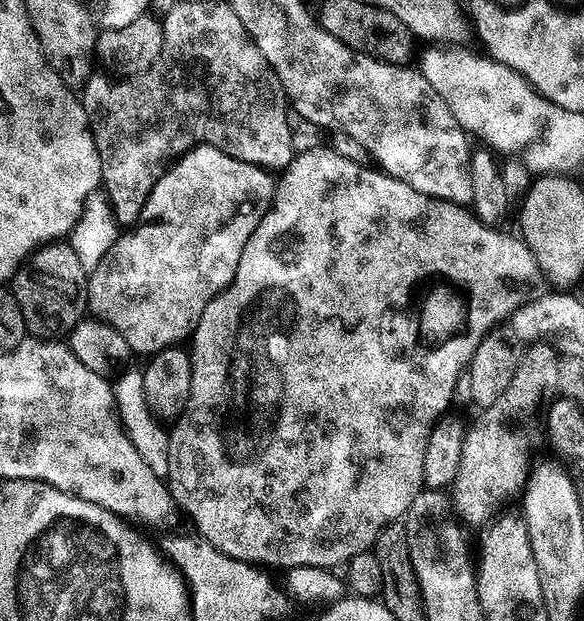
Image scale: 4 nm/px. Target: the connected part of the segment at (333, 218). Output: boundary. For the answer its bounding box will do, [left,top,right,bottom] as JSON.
[168,147,545,571]

